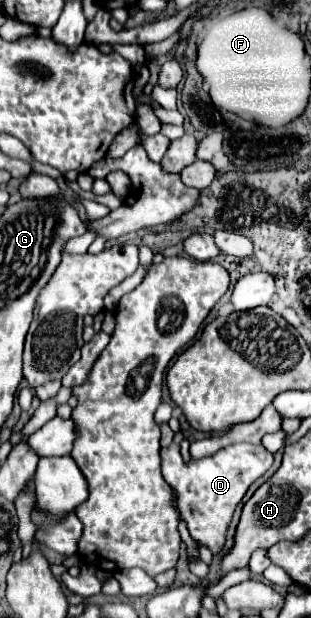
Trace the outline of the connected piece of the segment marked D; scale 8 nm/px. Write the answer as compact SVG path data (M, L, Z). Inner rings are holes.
M171 444L169 448L161 450L161 472L163 478L175 488L179 500L179 512L187 522L189 534L199 542L207 544L213 554L217 554L225 542L225 530L231 522L231 516L241 502L247 488L263 476L273 464L273 454L259 446L251 444L231 444L221 448L217 454L201 460L191 460L183 464L179 446Z

